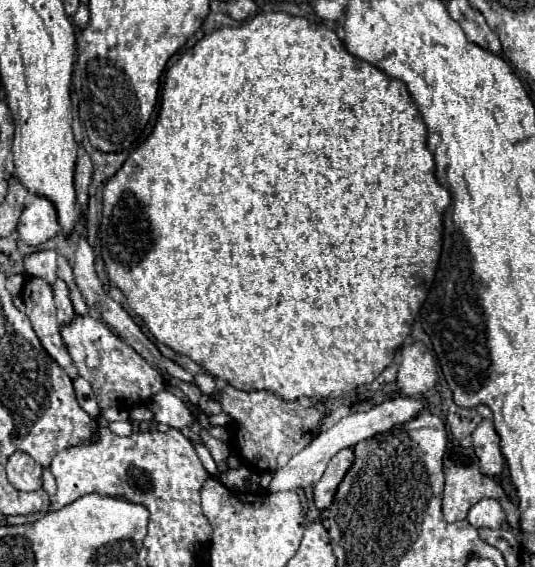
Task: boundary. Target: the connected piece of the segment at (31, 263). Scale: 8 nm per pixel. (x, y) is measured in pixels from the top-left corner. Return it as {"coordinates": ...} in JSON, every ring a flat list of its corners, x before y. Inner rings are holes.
{"coordinates":[[43,250,35,252,25,258,25,272,29,276,41,278,49,286,55,284,57,280,57,252,55,250]]}

